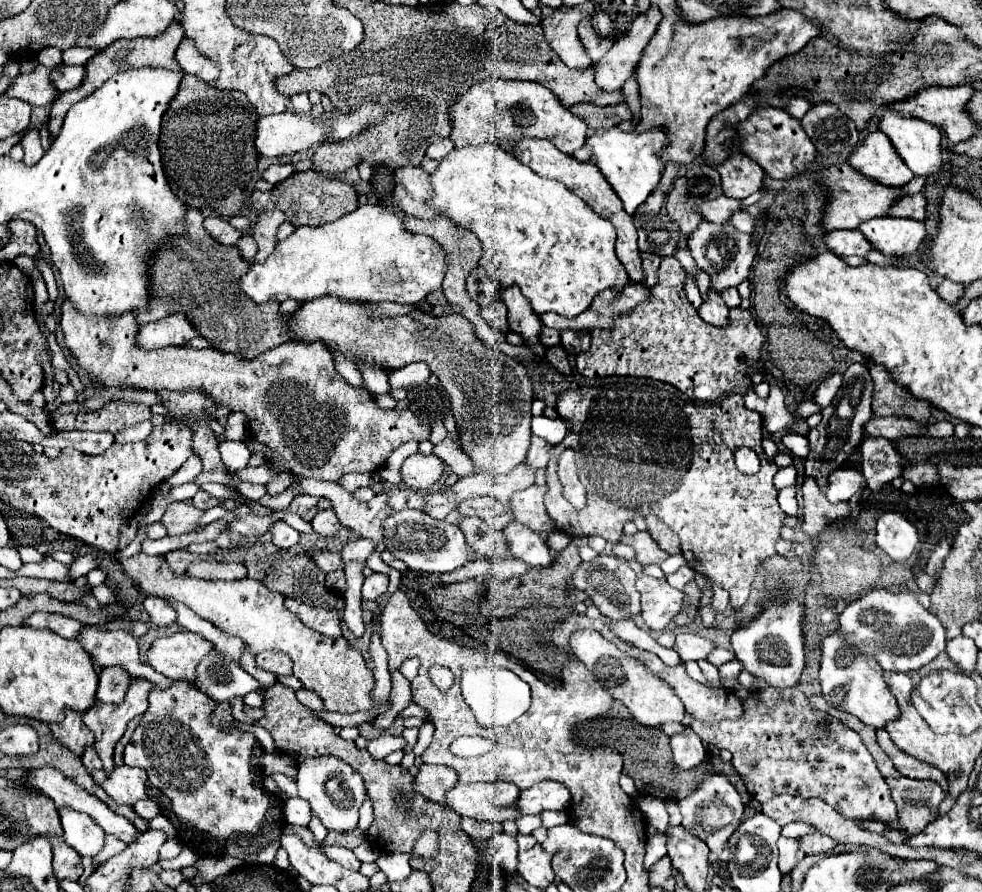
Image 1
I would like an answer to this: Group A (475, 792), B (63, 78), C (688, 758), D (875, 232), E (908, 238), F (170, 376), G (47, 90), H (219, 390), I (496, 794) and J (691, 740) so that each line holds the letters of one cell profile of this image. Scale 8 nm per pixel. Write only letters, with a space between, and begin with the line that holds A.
A I
B
C J
D E
F H
G

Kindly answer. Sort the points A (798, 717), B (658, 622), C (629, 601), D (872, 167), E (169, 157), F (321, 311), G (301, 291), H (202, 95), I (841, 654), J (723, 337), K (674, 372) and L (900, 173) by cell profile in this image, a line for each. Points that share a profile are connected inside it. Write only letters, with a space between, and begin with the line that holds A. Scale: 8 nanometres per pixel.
A
B
C
D L
E H
F
G
I
J K

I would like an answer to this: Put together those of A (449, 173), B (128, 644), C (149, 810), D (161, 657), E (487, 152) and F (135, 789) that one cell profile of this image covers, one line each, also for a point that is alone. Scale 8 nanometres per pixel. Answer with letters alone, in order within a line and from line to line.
A E
B
C
D
F

